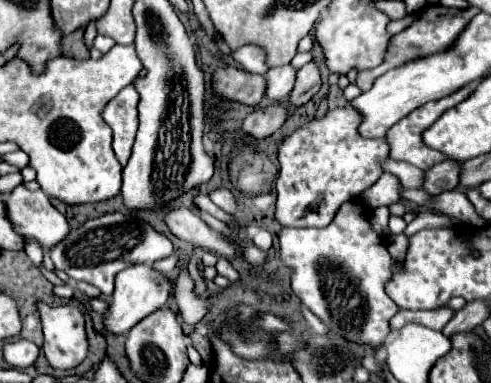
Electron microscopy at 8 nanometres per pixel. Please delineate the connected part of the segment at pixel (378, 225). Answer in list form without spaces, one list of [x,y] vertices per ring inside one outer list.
[[[381,206],[374,209],[372,211],[372,216],[370,217],[372,228],[374,228],[374,230],[376,230],[379,234],[389,237],[391,234],[388,229],[389,217],[389,206]]]

